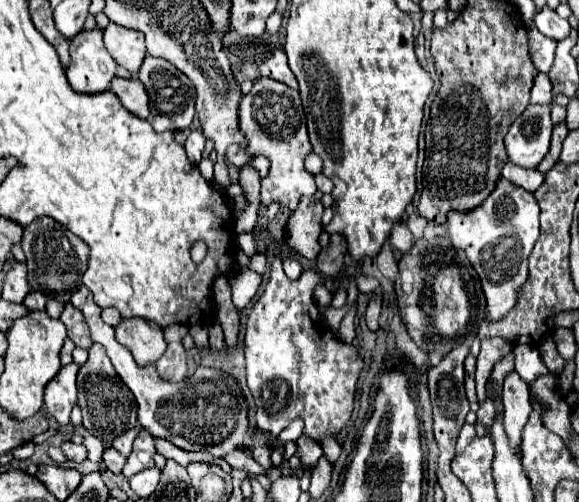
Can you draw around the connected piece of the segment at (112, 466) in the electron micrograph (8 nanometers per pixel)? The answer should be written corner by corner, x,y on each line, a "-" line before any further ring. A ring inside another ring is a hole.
112,447
104,451
104,457
102,457
102,459
104,459
104,465
106,465
114,475
118,475
118,473
122,471
122,465
124,465
124,461
126,461
126,457
122,457
122,455
120,455
116,449
112,449

